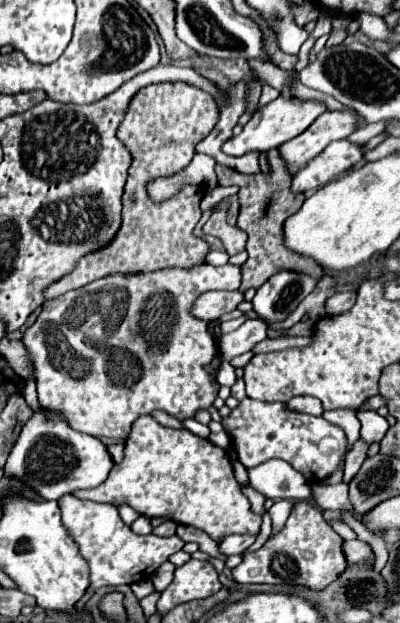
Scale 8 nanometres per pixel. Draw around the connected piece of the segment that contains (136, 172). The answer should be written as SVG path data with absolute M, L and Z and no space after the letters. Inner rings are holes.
M161 82L141 88L129 102L117 130L117 137L131 152L129 178L123 194L123 224L117 238L105 250L93 252L77 264L77 270L55 286L45 290L45 298L57 298L69 290L77 290L89 282L111 274L141 274L163 268L195 268L205 264L209 244L193 236L193 228L201 218L199 202L205 196L199 185L185 184L175 196L163 202L153 202L147 194L147 184L155 178L179 174L195 156L195 146L213 130L219 120L219 106L215 98L185 82ZM139 92L147 96L139 100Z

